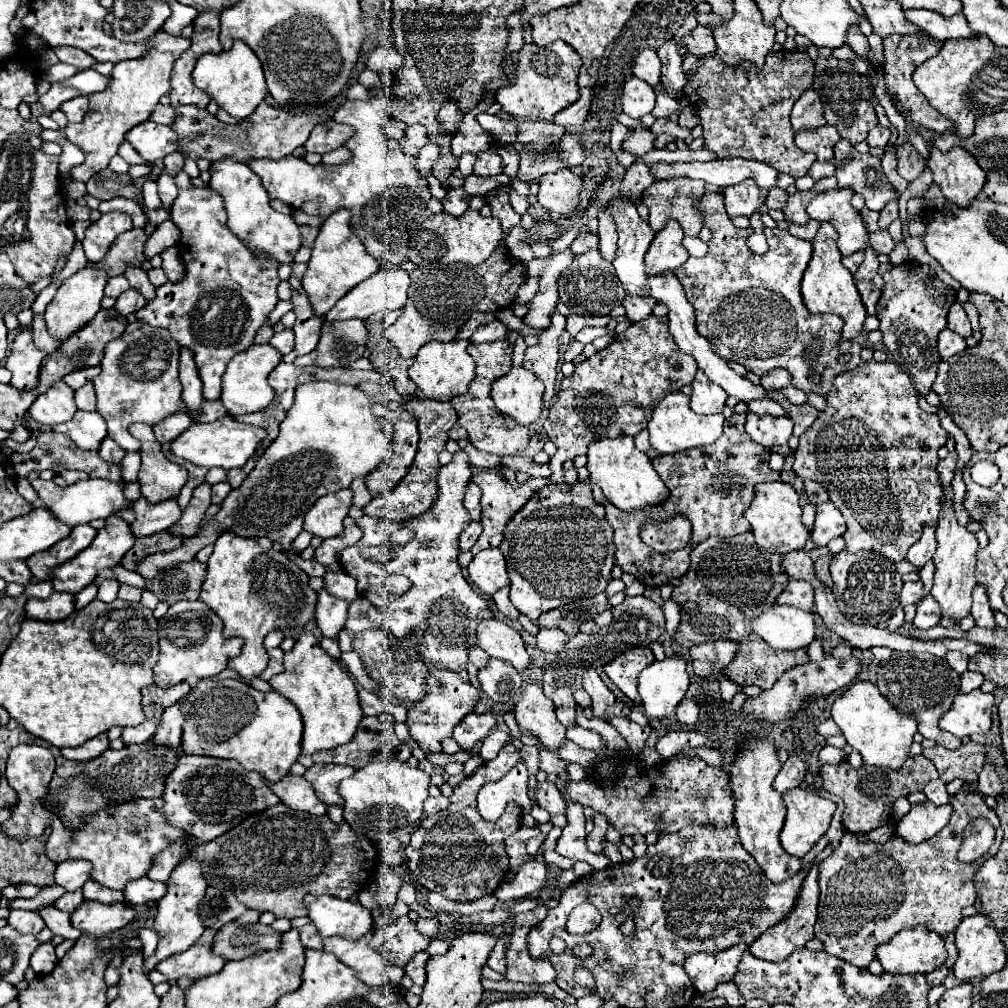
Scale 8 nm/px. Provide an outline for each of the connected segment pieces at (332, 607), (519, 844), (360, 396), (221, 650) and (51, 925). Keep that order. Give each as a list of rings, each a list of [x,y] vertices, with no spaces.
[[[326,589],[316,591],[316,595],[318,595],[318,601],[316,601],[316,609],[314,609],[314,619],[316,619],[322,635],[336,637],[338,631],[346,623],[348,603],[344,599],[334,597]]]
[[[522,826],[512,837],[506,837],[506,839],[504,839],[504,843],[506,843],[506,853],[508,853],[508,859],[510,859],[510,869],[512,869],[512,871],[516,871],[522,863],[526,863],[526,861],[532,859],[532,855],[528,855],[528,851],[526,851],[526,841],[537,835],[540,835],[538,826]]]
[[[330,381],[302,383],[296,387],[296,401],[280,423],[276,441],[258,459],[252,473],[238,489],[232,489],[220,511],[202,521],[196,537],[184,539],[174,551],[154,553],[136,561],[136,573],[154,579],[160,571],[194,559],[194,555],[214,543],[224,529],[242,537],[270,537],[286,549],[302,531],[306,511],[324,495],[344,489],[354,477],[364,477],[392,453],[392,441],[384,435],[374,417],[372,401],[356,385],[338,385]]]
[[[200,599],[178,601],[170,605],[168,613],[158,619],[160,659],[154,667],[154,683],[158,687],[172,687],[176,683],[196,683],[202,677],[218,675],[226,669],[226,661],[240,653],[240,639],[226,639],[222,635],[222,619]]]
[[[52,905],[40,907],[38,913],[42,915],[42,919],[46,921],[46,927],[48,927],[54,935],[60,935],[62,939],[70,939],[70,941],[76,941],[76,939],[82,935],[80,929],[74,929],[74,927],[72,927],[72,923],[70,923],[70,913],[56,911]]]

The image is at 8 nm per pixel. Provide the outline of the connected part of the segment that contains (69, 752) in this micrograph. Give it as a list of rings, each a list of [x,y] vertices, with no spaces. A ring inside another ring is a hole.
[[[98,735],[94,737],[92,741],[86,741],[84,745],[80,747],[74,747],[74,749],[62,749],[62,755],[66,759],[72,759],[72,761],[88,761],[100,753],[104,753],[104,749],[108,749],[108,735]]]

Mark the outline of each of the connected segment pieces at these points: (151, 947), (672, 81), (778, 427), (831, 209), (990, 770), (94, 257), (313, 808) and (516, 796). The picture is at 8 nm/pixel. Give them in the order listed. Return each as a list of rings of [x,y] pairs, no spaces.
[[[142,928],[139,930],[138,937],[142,941],[142,953],[144,959],[153,955],[156,951],[158,944],[158,935],[157,933],[149,928]]]
[[[674,39],[664,41],[664,45],[658,47],[658,57],[662,59],[662,81],[670,93],[678,93],[686,81],[686,75],[682,71],[682,55],[678,49],[680,47]]]
[[[752,411],[746,413],[746,433],[770,449],[774,445],[786,445],[792,435],[792,419],[790,417],[772,417],[772,415],[756,415]]]
[[[852,187],[818,193],[808,203],[808,215],[816,221],[828,221],[838,231],[838,249],[842,255],[862,251],[868,241],[868,231],[862,223],[860,213],[850,205],[854,191]]]
[[[992,763],[984,765],[984,769],[978,777],[978,789],[980,789],[982,795],[992,795],[992,797],[1002,795],[1002,781],[1000,781]]]
[[[112,211],[112,213],[104,213],[98,221],[90,223],[90,227],[86,229],[86,237],[82,241],[84,245],[84,251],[86,251],[86,257],[88,261],[92,263],[98,263],[104,259],[108,247],[112,245],[112,241],[132,229],[132,219],[128,213],[122,213],[122,211]]]
[[[288,773],[276,783],[268,783],[268,787],[280,797],[280,801],[284,801],[292,809],[306,811],[312,815],[326,813],[326,805],[322,805],[322,801],[314,793],[314,787],[304,777]]]
[[[518,763],[506,777],[494,783],[486,783],[478,793],[478,811],[484,819],[496,821],[510,801],[522,805],[524,813],[530,813],[532,801],[526,795],[528,791],[528,771]]]

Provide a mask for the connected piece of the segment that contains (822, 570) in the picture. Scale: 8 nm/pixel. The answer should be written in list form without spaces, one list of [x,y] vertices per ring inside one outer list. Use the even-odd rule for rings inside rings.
[[[826,553],[826,555],[820,555],[820,559],[814,563],[816,573],[820,575],[820,579],[822,579],[828,587],[832,587],[832,579],[830,579],[830,563],[832,563],[832,559],[834,559],[834,555],[832,555],[832,553]]]

